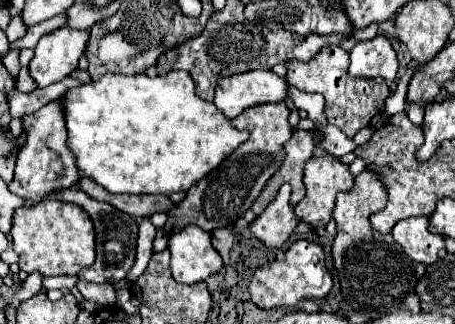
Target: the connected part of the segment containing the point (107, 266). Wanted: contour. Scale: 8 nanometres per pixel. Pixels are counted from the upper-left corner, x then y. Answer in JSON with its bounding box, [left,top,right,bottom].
[53,188,137,284]

